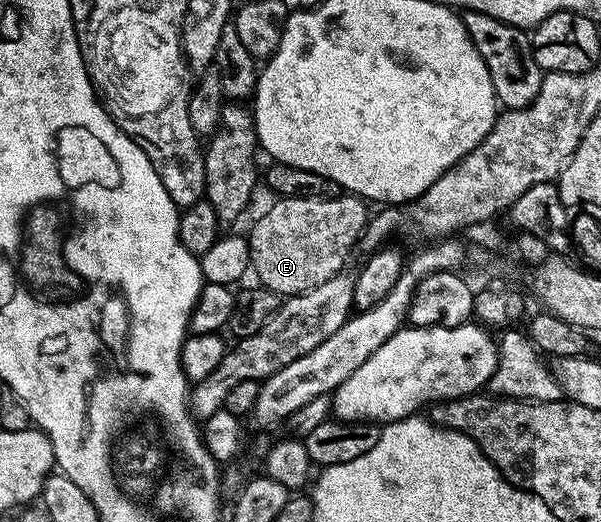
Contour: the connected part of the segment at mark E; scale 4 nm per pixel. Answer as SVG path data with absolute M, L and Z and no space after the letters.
M339 196L336 198L278 198L275 206L270 206L258 218L258 223L251 228L248 233L248 241L250 243L250 264L253 273L258 273L257 281L265 286L267 290L271 290L273 294L279 296L289 296L292 294L303 294L305 290L316 288L320 284L324 284L324 280L328 280L332 276L343 273L347 269L346 261L350 258L350 253L361 243L362 233L368 221L367 203L357 196Z

